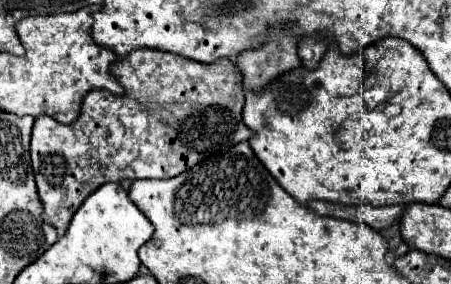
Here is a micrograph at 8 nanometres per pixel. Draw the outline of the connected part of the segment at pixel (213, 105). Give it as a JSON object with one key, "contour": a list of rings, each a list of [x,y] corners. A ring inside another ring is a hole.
{"contour":[[[138,49],[138,51],[132,51],[128,57],[122,57],[122,59],[116,59],[112,63],[112,75],[120,81],[120,85],[124,87],[124,97],[118,97],[118,95],[112,95],[110,91],[90,91],[86,97],[84,97],[84,103],[82,103],[82,111],[80,111],[80,117],[70,124],[58,123],[54,121],[52,117],[38,117],[36,123],[34,123],[34,129],[32,129],[32,147],[30,147],[30,153],[32,153],[32,169],[34,169],[34,177],[36,177],[36,187],[38,187],[38,195],[40,195],[40,201],[44,205],[44,213],[42,213],[42,219],[56,227],[58,235],[62,237],[68,229],[68,223],[72,219],[72,215],[78,211],[78,207],[84,203],[84,199],[94,193],[100,185],[108,183],[108,181],[122,181],[122,179],[164,179],[164,177],[176,177],[180,175],[182,171],[194,167],[196,163],[200,163],[202,159],[214,155],[214,153],[224,153],[228,151],[230,147],[234,147],[236,143],[240,141],[248,141],[252,131],[242,123],[242,109],[244,109],[244,89],[240,87],[240,75],[238,75],[238,69],[236,65],[230,61],[230,59],[218,59],[216,63],[198,63],[198,61],[190,61],[190,59],[184,59],[180,55],[172,55],[172,53],[166,53],[166,51],[156,51],[156,49]]]}

